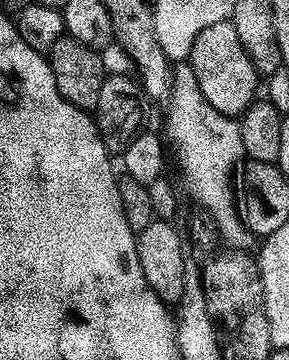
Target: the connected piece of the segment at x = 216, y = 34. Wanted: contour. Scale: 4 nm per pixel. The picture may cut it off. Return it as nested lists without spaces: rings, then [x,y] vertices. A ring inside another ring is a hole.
[[[231,21],[210,25],[194,37],[190,66],[198,81],[200,95],[206,97],[211,110],[239,117],[251,103],[257,102],[256,86],[259,83],[261,86],[262,79],[250,59],[250,53],[246,53],[242,41],[238,41],[238,33]]]

